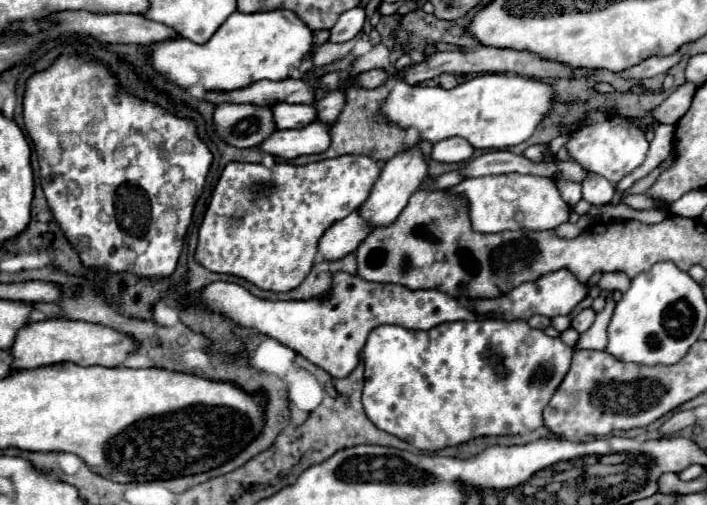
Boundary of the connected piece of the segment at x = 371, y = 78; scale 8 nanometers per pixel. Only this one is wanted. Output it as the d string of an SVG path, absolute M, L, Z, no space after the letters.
M368 71L368 73L362 73L360 77L358 77L358 83L362 85L362 87L378 87L384 79L386 79L388 75L384 73L384 71Z

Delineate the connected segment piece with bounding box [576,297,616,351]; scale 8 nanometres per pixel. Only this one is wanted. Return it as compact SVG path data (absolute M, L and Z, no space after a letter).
M606 297L606 307L596 315L594 325L580 335L580 341L576 349L600 349L604 351L608 345L608 321L612 319L612 309L614 309L614 299Z

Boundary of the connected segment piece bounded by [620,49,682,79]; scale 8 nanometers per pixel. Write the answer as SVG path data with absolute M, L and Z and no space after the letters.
M678 49L676 53L672 53L668 57L648 57L640 65L634 65L630 69L624 69L620 75L622 77L636 77L636 79L654 77L658 73L666 73L670 67L674 67L676 63L680 63L680 59L682 59L682 51Z

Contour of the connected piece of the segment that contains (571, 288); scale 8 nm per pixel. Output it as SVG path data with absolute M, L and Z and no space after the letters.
M560 269L548 275L542 275L538 281L534 283L522 283L520 287L512 289L510 293L498 297L498 299L478 299L478 301L470 301L470 309L486 313L486 311L496 311L496 313L504 313L504 317L508 321L512 319L530 319L532 315L540 313L546 317L556 317L556 315L570 315L576 305L586 297L588 293L588 285L580 283L568 269Z

